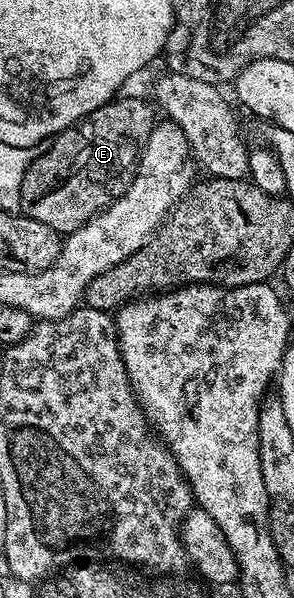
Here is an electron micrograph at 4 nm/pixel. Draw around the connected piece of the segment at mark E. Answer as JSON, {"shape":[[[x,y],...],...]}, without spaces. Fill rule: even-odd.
{"shape":[[[141,96],[116,97],[50,139],[41,157],[25,172],[19,210],[66,236],[121,197],[135,179],[139,156],[157,125],[156,107],[150,104]],[[129,106],[137,110],[129,112]]]}

